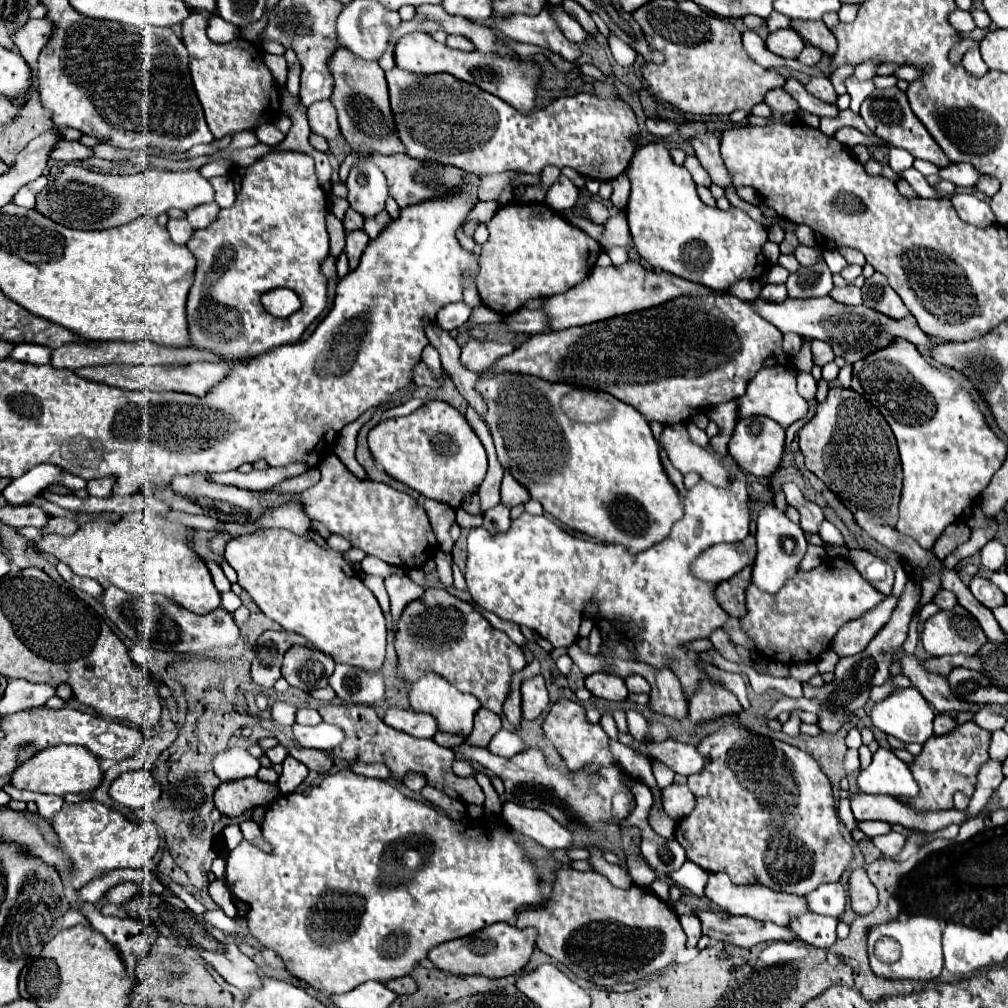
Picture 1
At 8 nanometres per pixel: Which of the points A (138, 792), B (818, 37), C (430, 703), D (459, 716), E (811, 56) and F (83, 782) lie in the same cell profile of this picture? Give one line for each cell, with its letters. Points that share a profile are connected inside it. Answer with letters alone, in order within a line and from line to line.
A
B
C D
E
F

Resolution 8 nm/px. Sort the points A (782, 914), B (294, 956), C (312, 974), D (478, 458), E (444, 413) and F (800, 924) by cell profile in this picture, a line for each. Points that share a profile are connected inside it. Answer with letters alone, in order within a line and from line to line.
A
B C
D E
F

